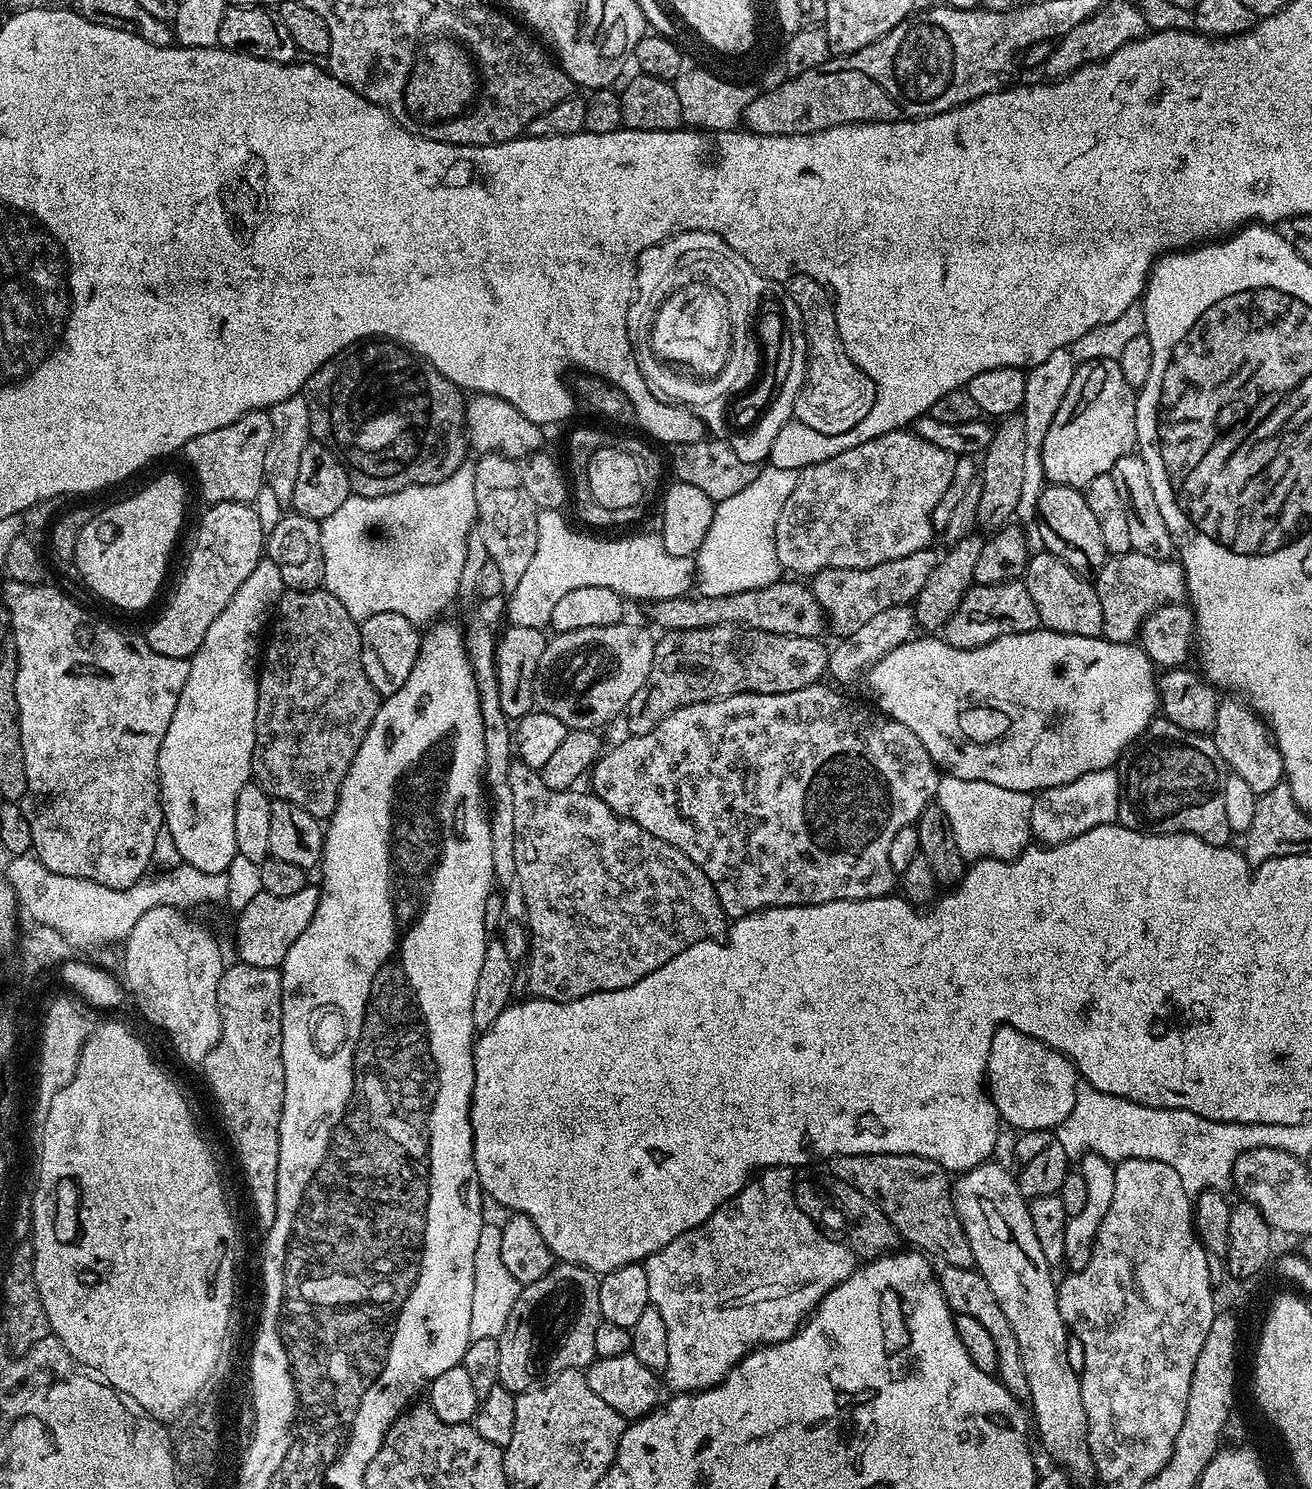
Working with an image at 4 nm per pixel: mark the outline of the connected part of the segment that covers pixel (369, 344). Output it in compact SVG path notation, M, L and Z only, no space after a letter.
M368 338L363 342L357 342L349 348L345 348L344 351L338 353L334 358L330 358L325 362L304 383L302 395L306 406L310 410L308 431L311 439L317 444L325 444L331 452L336 453L336 457L344 463L344 469L348 471L348 481L352 483L352 492L357 496L385 496L386 494L394 494L398 490L406 490L414 486L437 484L446 478L450 478L450 474L454 474L454 470L458 470L466 462L467 456L464 455L469 455L468 437L465 436L462 427L466 400L462 395L461 389L451 384L438 369L421 360L419 356L413 354L409 349L395 342L389 342L387 339Z

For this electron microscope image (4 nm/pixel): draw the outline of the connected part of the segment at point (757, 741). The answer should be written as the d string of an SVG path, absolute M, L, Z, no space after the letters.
M824 682L782 694L739 692L736 696L727 696L721 700L691 704L674 710L674 714L658 722L658 726L654 726L650 734L628 736L609 752L607 749L591 769L590 788L599 800L606 802L606 806L614 810L614 814L633 820L635 824L642 826L642 830L654 834L654 838L662 838L662 842L670 842L670 846L682 850L682 854L686 854L686 858L690 858L690 862L694 862L694 866L698 866L698 870L702 870L702 874L710 878L725 917L748 916L763 908L792 908L796 904L873 900L879 896L887 896L898 884L898 874L890 866L890 842L894 842L894 834L898 834L902 826L920 819L922 810L930 803L928 788L932 788L932 784L928 784L928 780L940 780L941 773L930 754L924 756L926 746L918 742L913 732L906 730L906 726L898 721L889 720L887 716L877 714L869 708L863 708L862 705L839 696L834 689L827 688Z

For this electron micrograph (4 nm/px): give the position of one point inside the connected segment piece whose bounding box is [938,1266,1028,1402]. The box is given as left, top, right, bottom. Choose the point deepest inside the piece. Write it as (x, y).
(966, 1293)

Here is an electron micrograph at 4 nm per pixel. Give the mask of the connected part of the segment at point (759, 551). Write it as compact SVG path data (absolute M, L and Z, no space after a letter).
M761 467L746 490L716 504L710 530L694 557L699 595L738 594L742 590L770 586L781 579L782 569L776 553L778 514L782 514L786 498L790 498L794 486L798 486L799 477L797 470Z

